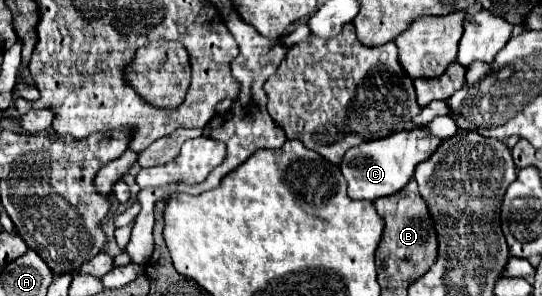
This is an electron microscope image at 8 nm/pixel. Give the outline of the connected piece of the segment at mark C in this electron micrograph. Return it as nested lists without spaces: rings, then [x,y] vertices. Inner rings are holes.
[[[413,129],[413,131],[401,131],[397,135],[375,139],[349,149],[349,153],[345,153],[345,159],[341,163],[341,171],[347,181],[349,199],[375,201],[379,197],[401,191],[407,185],[407,181],[413,177],[417,163],[429,159],[429,155],[439,145],[441,145],[441,139],[429,135],[425,129]]]

